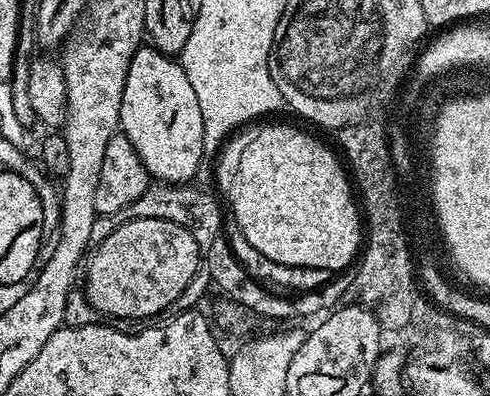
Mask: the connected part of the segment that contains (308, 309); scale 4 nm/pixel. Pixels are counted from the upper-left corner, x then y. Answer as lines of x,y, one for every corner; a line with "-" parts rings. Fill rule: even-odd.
219,237
205,248
204,262
211,270
213,286
219,287
230,298
227,300
231,304
237,305
247,312
250,310
252,314
259,315
262,319
294,319
297,315
319,314
318,316
321,316
331,309
337,308
345,300
342,298
347,298
348,295
348,283
347,280
342,280
342,277
331,278
330,282
325,283
324,286
317,287
314,291
303,291
293,297
275,293
269,286
263,285
246,272
246,266
234,256
234,250
231,249
230,242
225,237
-
273,293
278,295
273,295
-
285,297
290,299
285,299

